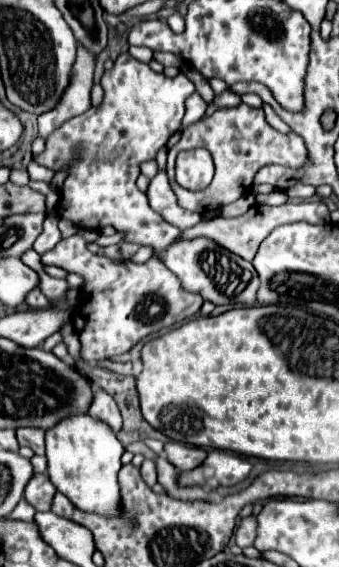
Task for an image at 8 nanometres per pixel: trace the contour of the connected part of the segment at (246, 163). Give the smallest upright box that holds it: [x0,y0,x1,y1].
[166,104,310,214]

